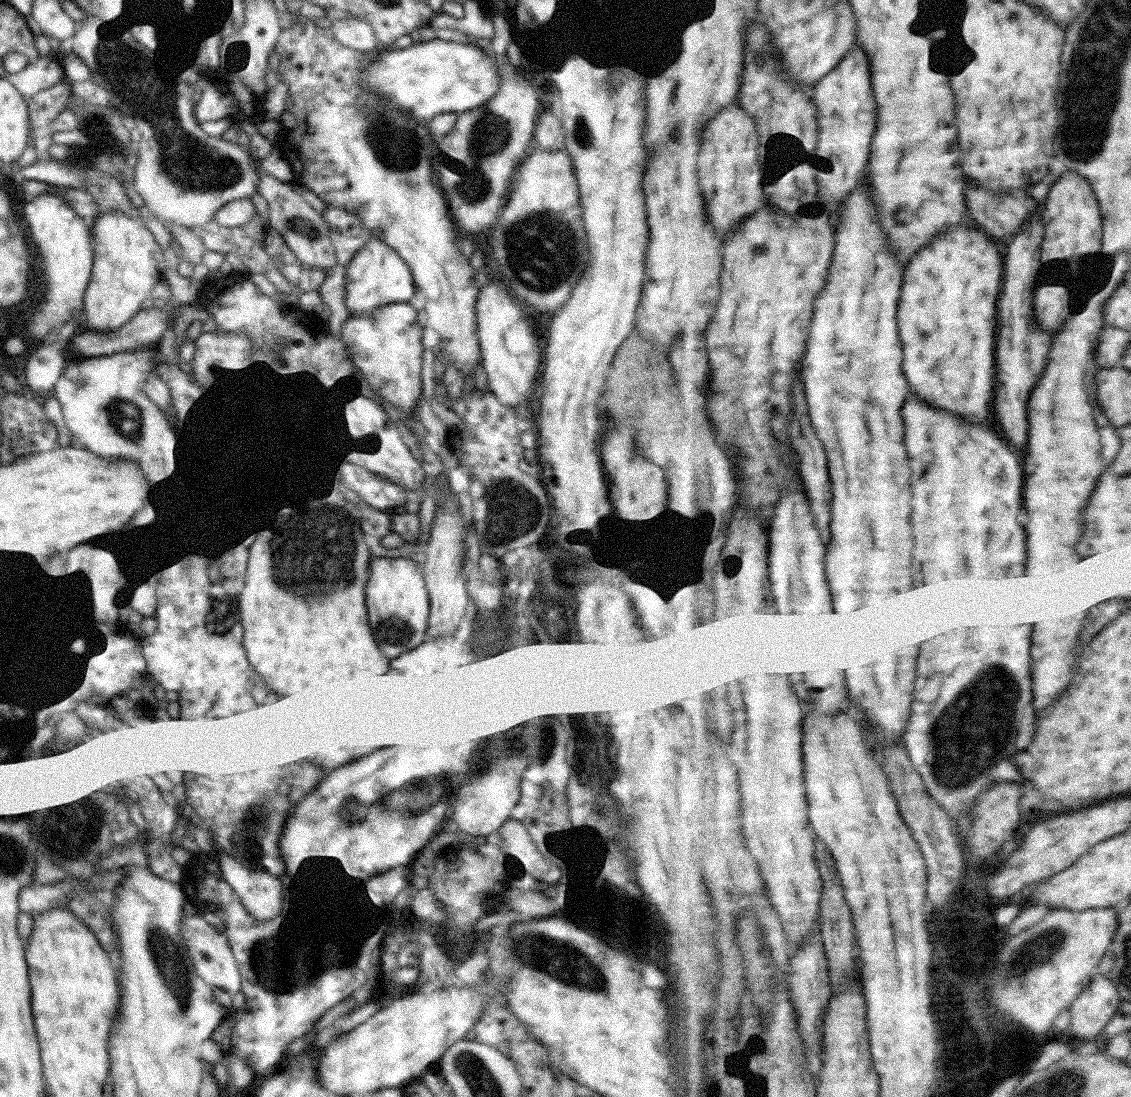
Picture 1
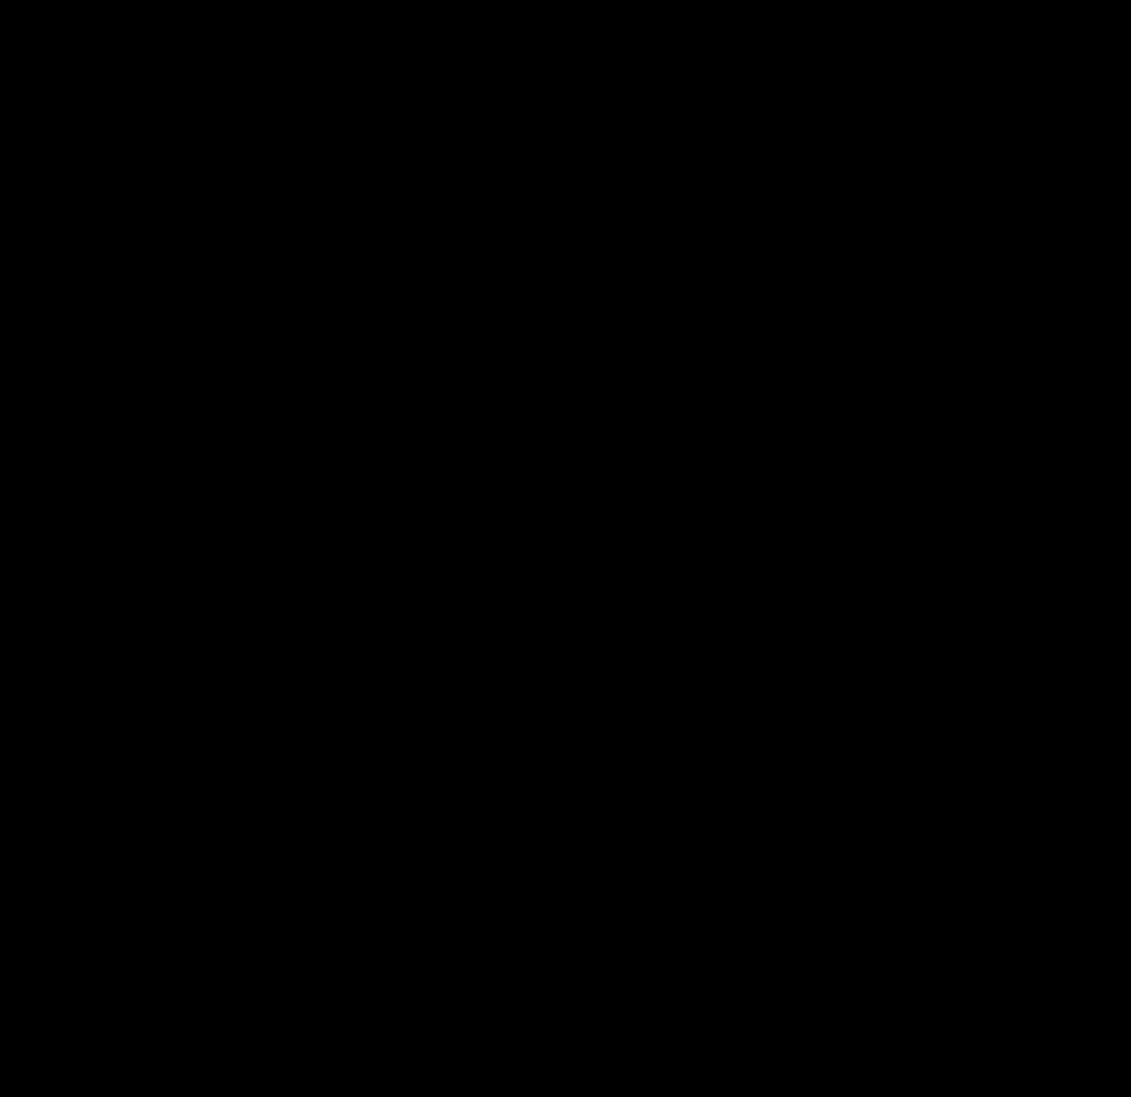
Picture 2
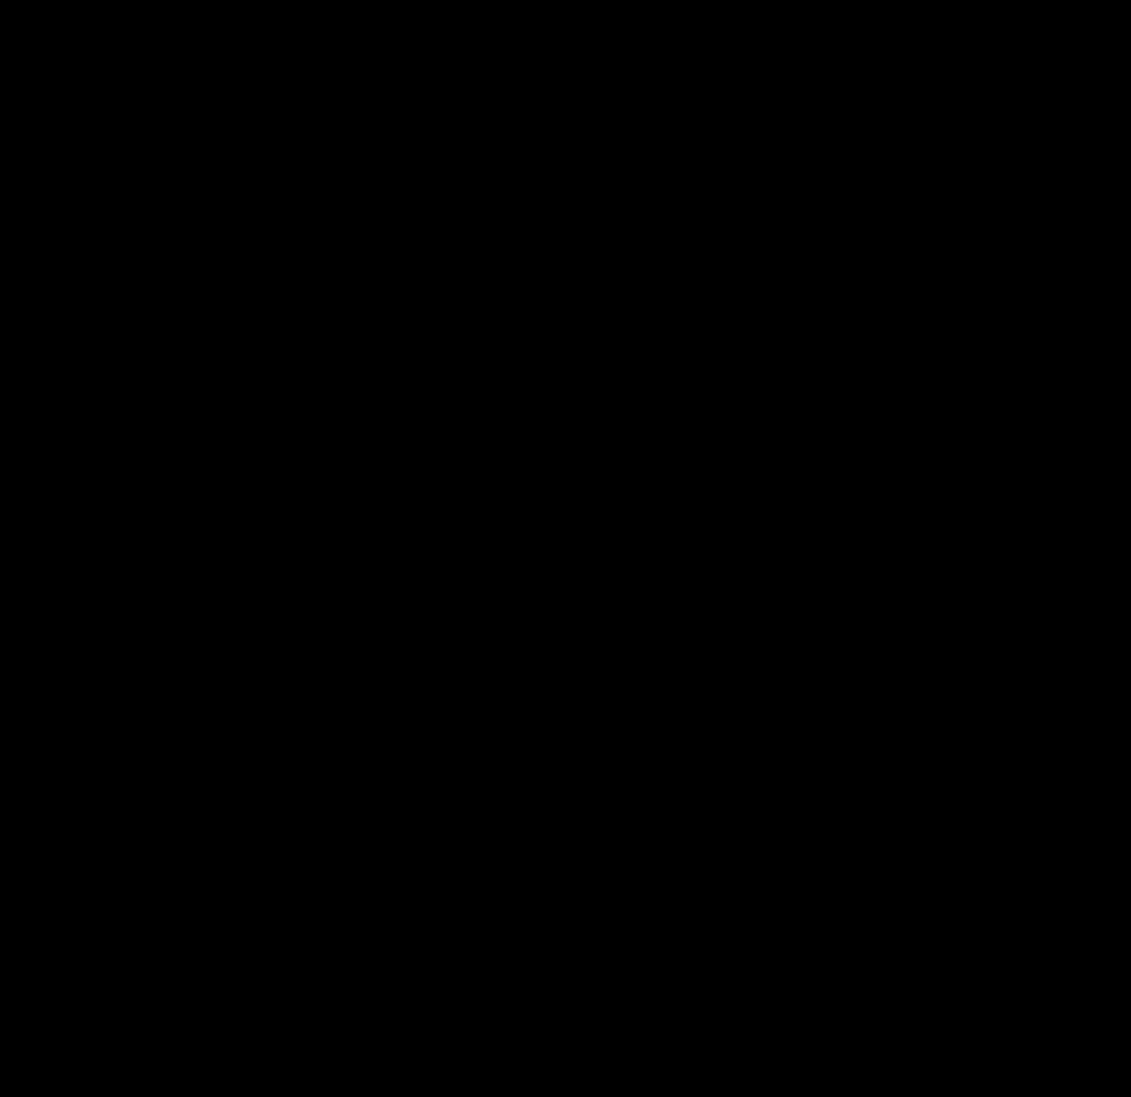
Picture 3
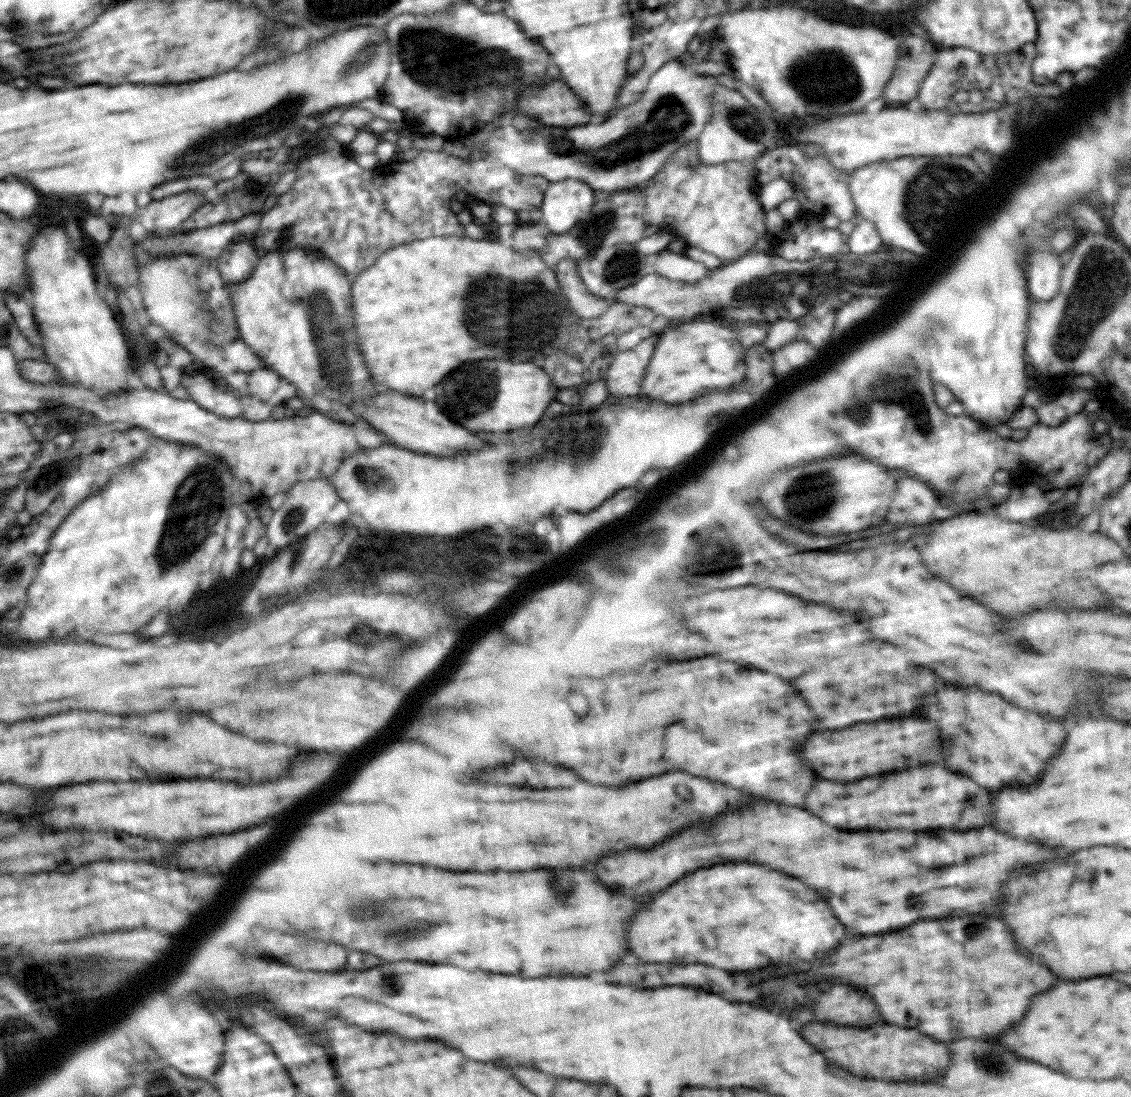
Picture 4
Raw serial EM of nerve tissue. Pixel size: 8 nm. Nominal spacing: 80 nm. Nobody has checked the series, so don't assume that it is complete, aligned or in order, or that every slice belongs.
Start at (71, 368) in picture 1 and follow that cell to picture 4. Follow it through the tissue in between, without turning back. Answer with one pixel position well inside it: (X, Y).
(626, 151)

